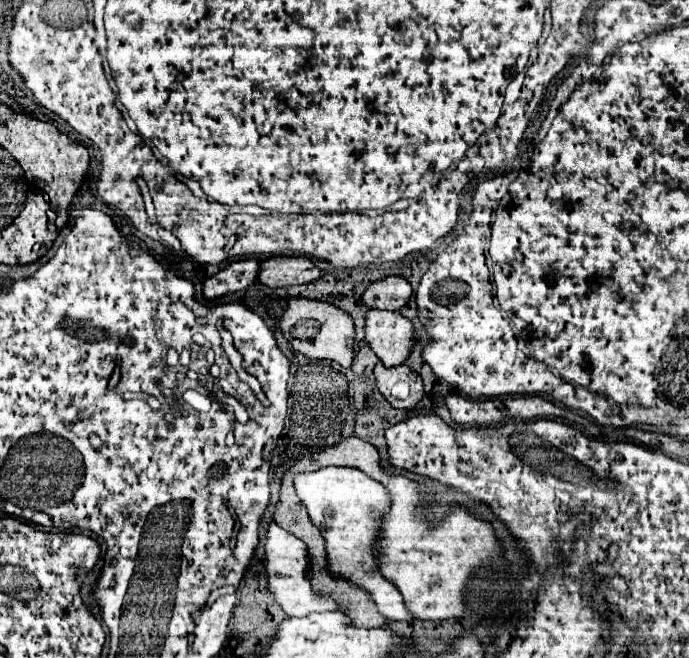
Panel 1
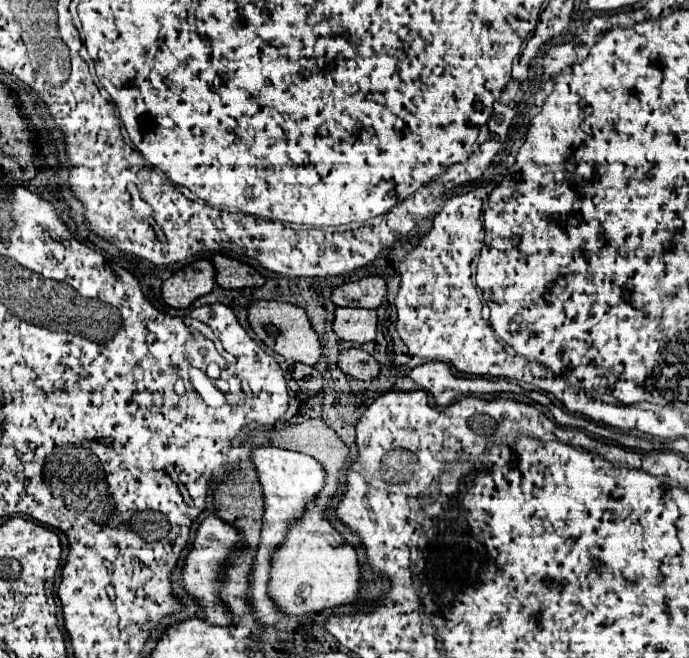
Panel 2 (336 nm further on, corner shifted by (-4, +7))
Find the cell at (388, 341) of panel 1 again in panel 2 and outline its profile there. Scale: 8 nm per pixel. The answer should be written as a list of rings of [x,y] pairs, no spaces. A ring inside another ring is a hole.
[[[337,308],[333,318],[333,332],[353,344],[365,344],[375,340],[377,314],[375,310],[359,310],[359,308]]]

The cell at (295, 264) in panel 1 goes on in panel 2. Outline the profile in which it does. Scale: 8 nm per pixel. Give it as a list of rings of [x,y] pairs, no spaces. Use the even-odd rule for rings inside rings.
[[[215,254],[211,260],[213,260],[213,266],[217,268],[215,282],[221,288],[253,288],[265,282],[265,278],[249,264],[227,258],[223,254]]]

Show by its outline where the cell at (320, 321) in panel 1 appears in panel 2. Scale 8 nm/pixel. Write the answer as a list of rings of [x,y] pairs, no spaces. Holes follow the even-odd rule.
[[[255,300],[249,304],[247,318],[249,318],[251,330],[259,336],[259,340],[265,346],[269,346],[271,350],[275,350],[277,354],[281,354],[283,358],[301,362],[301,364],[309,364],[309,366],[313,366],[321,358],[321,342],[319,342],[317,334],[313,332],[311,322],[303,308],[285,304],[285,302],[275,302],[275,300],[271,300],[271,302]]]

